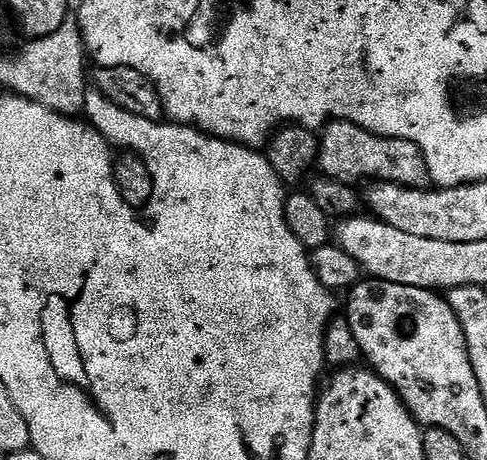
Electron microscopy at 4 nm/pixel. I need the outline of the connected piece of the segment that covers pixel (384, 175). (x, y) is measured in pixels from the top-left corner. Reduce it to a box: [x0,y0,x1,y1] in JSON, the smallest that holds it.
[319,121,430,189]

